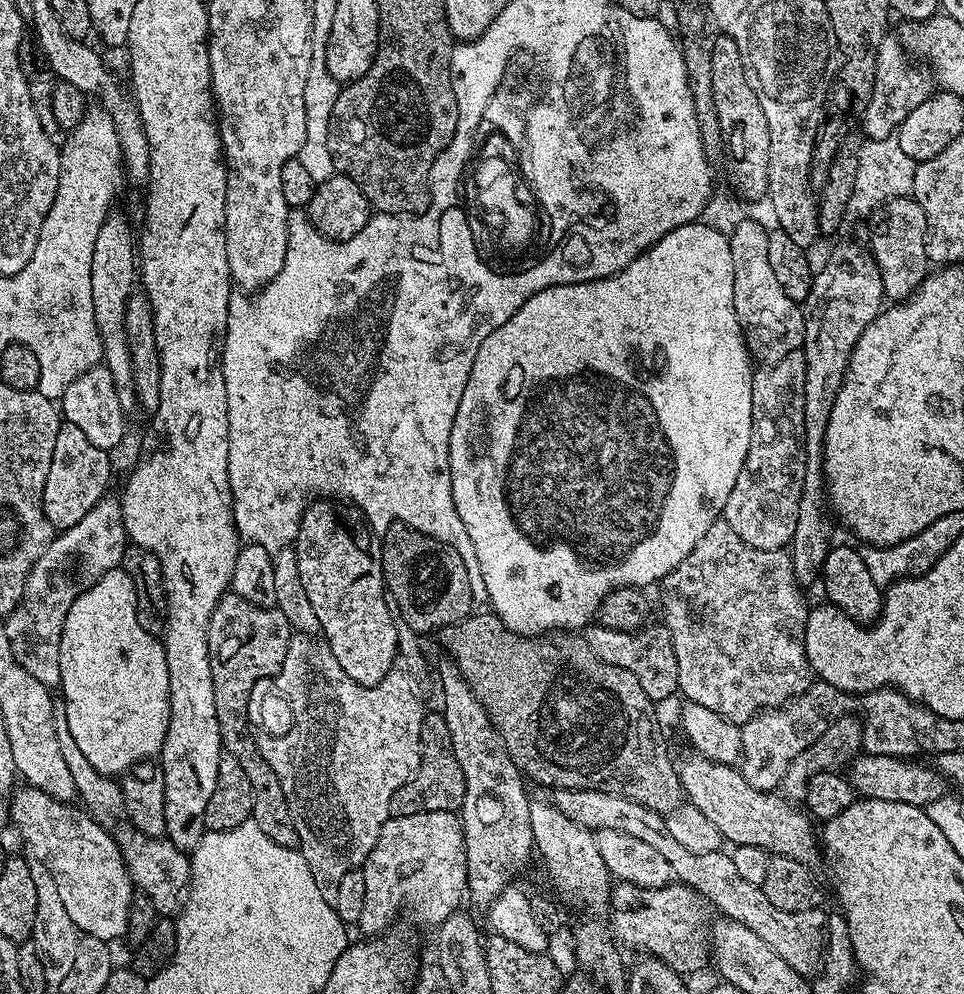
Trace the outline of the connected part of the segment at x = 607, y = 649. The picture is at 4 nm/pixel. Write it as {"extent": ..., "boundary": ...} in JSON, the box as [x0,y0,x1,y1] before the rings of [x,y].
{"extent":[586,626,680,702],"boundary":[[[599,626],[592,627],[587,629],[586,639],[590,650],[594,650],[594,654],[598,654],[598,658],[603,664],[630,670],[630,674],[634,674],[634,678],[638,678],[638,682],[642,682],[642,690],[646,690],[646,694],[653,702],[668,700],[672,695],[674,697],[677,695],[680,687],[678,658],[674,658],[674,642],[670,642],[667,628],[645,626],[636,632],[627,632]]]}

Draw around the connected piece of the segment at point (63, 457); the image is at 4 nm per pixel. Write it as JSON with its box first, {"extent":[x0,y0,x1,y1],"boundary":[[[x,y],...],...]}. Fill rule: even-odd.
{"extent":[42,423,112,530],"boundary":[[[61,423],[58,439],[54,441],[54,458],[50,458],[50,474],[46,474],[42,494],[44,513],[53,529],[63,530],[82,522],[92,507],[105,499],[107,492],[104,491],[112,480],[112,460],[108,456],[111,455],[105,449],[94,446],[94,442],[90,442],[78,426]]]}

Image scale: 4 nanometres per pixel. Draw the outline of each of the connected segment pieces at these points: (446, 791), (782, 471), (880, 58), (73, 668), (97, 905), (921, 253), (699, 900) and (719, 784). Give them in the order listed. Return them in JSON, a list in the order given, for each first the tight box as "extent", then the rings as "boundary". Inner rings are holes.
[{"extent":[390,711,466,816],"boundary":[[[425,711],[420,735],[420,768],[415,778],[390,798],[390,813],[392,816],[405,816],[430,810],[456,812],[462,806],[465,794],[466,782],[462,778],[462,766],[458,766],[458,758],[454,758],[450,726],[446,726],[446,718],[439,711]]]},{"extent":[723,351,806,550],"boundary":[[[803,351],[791,352],[782,358],[782,362],[774,362],[760,366],[752,373],[752,433],[750,434],[750,450],[746,450],[746,462],[742,462],[742,470],[738,474],[738,482],[734,482],[734,490],[730,490],[730,498],[726,498],[723,519],[746,542],[746,546],[754,546],[758,550],[787,549],[792,543],[792,535],[798,526],[798,502],[802,498],[802,486],[806,478],[806,450],[804,449],[804,407],[806,406],[806,358]]]},{"extent":[860,34,935,140],"boundary":[[[886,34],[876,48],[874,90],[867,102],[866,110],[860,114],[862,124],[864,120],[863,135],[870,140],[893,135],[906,115],[928,100],[935,90],[935,76],[931,69],[927,65],[911,61],[897,35]]]},{"extent":[58,567,170,777],"boundary":[[[118,567],[106,574],[102,574],[102,578],[98,578],[98,582],[94,582],[94,586],[90,586],[90,590],[86,590],[76,599],[74,606],[70,606],[70,610],[66,614],[66,626],[62,630],[60,683],[58,688],[59,691],[64,691],[62,703],[65,706],[67,725],[70,726],[71,737],[75,739],[75,743],[82,750],[82,754],[87,757],[98,774],[104,777],[119,777],[121,774],[135,769],[132,768],[135,764],[140,764],[143,760],[150,759],[151,756],[152,759],[159,757],[166,738],[166,730],[170,726],[170,670],[166,666],[164,646],[155,635],[142,630],[141,623],[138,622],[135,606],[135,586],[131,580],[131,575],[129,572],[124,571],[123,567]]]},{"extent":[10,786,134,942],"boundary":[[[20,786],[11,793],[10,824],[12,828],[16,827],[17,834],[24,839],[23,851],[31,859],[42,862],[46,870],[50,870],[55,884],[58,885],[58,894],[66,906],[66,911],[70,913],[70,922],[74,922],[78,930],[86,930],[86,934],[94,938],[113,942],[112,940],[126,937],[134,885],[120,853],[117,837],[113,833],[111,836],[103,828],[104,824],[89,815],[83,807],[71,807],[74,807],[71,803],[55,800],[40,789]]]},{"extent":[870,194,930,301],"boundary":[[[898,194],[883,205],[884,217],[872,232],[870,251],[882,278],[885,297],[889,301],[907,300],[916,287],[930,275],[930,261],[926,254],[926,214],[911,195]]]},{"extent":[607,882,710,974],"boundary":[[[620,882],[611,889],[611,896],[612,909],[608,912],[607,923],[610,925],[612,936],[625,949],[626,947],[641,948],[641,953],[656,957],[663,964],[681,974],[689,974],[688,972],[696,972],[699,968],[709,967],[710,920],[708,924],[708,912],[710,913],[710,905],[702,894],[679,882],[669,882],[665,888],[643,888]]]},{"extent":[679,754,822,866],"boundary":[[[691,754],[679,761],[680,785],[684,787],[687,803],[702,810],[702,815],[718,830],[718,834],[729,845],[762,847],[769,854],[794,858],[809,866],[822,856],[818,843],[818,832],[812,829],[814,820],[807,811],[795,808],[783,795],[775,791],[763,792],[752,788],[740,772],[739,767],[719,764],[699,754]],[[780,795],[780,796],[776,796]]]}]

